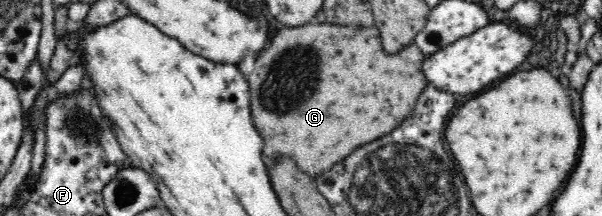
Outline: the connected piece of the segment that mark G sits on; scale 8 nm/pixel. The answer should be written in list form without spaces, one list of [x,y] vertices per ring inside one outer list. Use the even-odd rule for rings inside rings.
[[[312,22],[297,27],[285,26],[269,39],[271,45],[258,54],[254,69],[246,76],[246,80],[250,89],[251,119],[263,138],[262,153],[266,159],[270,161],[281,157],[295,159],[301,171],[315,178],[323,171],[331,169],[331,165],[343,161],[359,145],[375,141],[385,133],[397,129],[403,123],[403,119],[415,109],[415,101],[427,83],[423,75],[423,61],[428,55],[423,55],[414,41],[413,45],[401,49],[401,53],[385,55],[376,24],[361,27],[363,31],[357,33],[351,29],[355,29],[355,25],[327,22],[323,24]],[[303,85],[307,85],[305,97],[295,97],[295,93]]]

